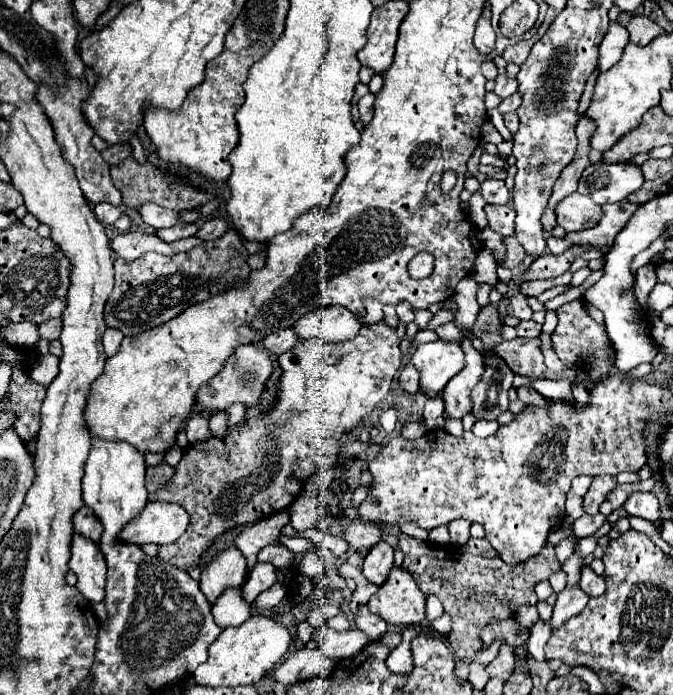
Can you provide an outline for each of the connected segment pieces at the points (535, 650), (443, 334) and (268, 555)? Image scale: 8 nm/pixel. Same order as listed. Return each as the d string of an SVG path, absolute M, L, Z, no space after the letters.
M537 622L533 624L533 630L531 630L531 640L529 640L529 654L535 658L535 660L545 660L545 654L543 654L543 648L549 640L551 632L549 632L549 626L547 622Z
M447 322L447 324L443 324L443 326L439 326L437 330L437 336L441 338L441 340L445 340L445 342L457 342L461 336L459 336L459 328L453 324L453 322Z
M267 546L257 554L259 562L271 562L277 570L285 568L293 562L293 552L289 552L285 546Z

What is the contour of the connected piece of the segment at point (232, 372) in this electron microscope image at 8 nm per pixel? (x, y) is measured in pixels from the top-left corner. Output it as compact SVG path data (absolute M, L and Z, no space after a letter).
M243 344L243 346L235 348L235 352L225 360L221 372L215 374L207 384L203 384L199 388L197 402L209 412L225 410L233 402L253 406L259 402L259 394L261 394L267 378L271 376L271 370L273 370L273 364L269 360L269 354L263 348L255 348L253 344Z

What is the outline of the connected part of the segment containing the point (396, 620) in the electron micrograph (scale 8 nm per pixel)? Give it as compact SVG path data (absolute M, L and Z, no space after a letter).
M393 568L385 584L369 598L367 608L393 626L411 626L425 620L425 594L411 574Z

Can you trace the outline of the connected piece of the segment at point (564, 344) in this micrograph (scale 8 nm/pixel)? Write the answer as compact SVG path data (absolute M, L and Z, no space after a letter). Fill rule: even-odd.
M575 298L567 304L563 304L561 308L557 308L557 316L559 316L559 324L551 334L551 348L553 352L559 356L559 360L571 368L577 376L581 376L585 380L585 386L589 388L591 384L601 382L603 378L613 374L613 364L615 364L615 348L613 342L605 330L605 326L597 324L587 308L585 308L585 300L583 298Z

